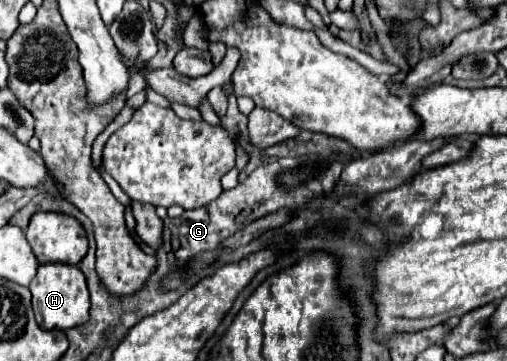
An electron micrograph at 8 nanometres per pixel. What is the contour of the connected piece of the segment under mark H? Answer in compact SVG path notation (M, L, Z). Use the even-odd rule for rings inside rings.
M40 264L29 290L32 294L31 302L36 322L43 330L69 330L89 320L89 290L85 284L85 276L78 267L68 264Z

